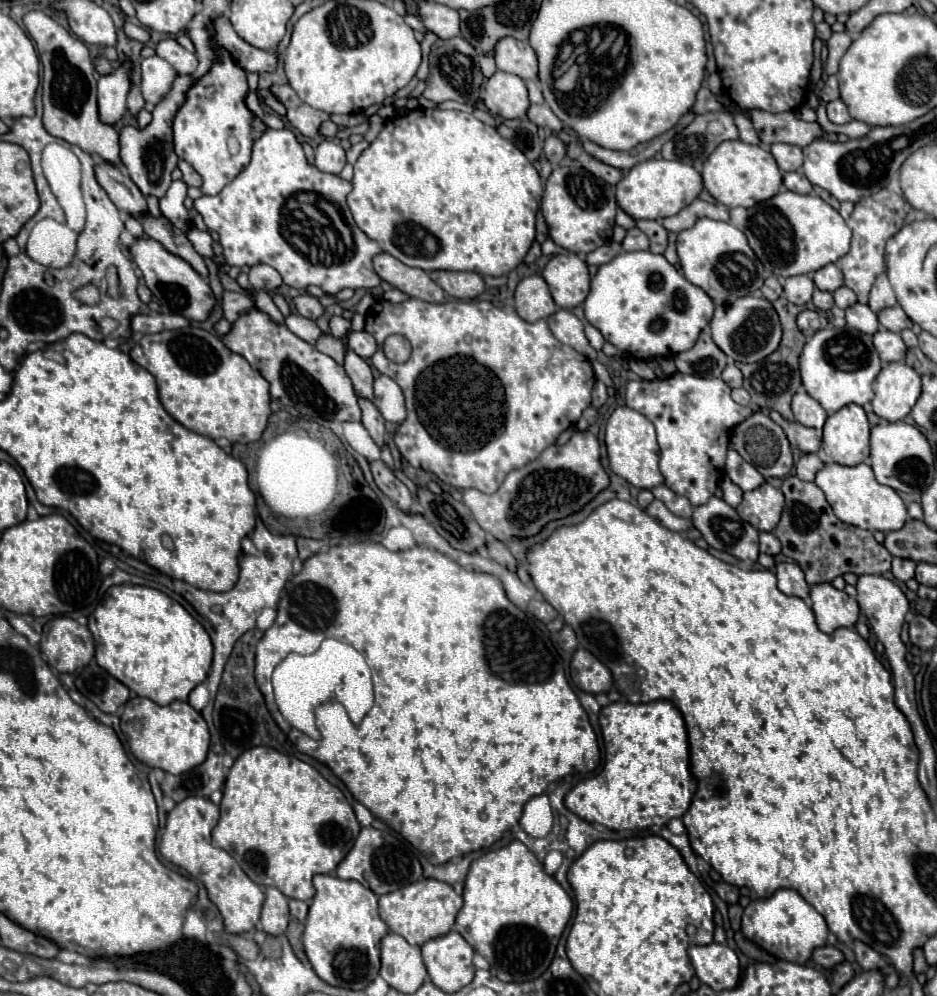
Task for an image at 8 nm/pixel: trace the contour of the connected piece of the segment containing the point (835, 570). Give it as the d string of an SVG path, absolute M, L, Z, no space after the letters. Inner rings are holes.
M786 476L782 482L782 494L786 496L786 504L774 534L782 542L782 554L798 562L810 586L818 582L832 582L836 576L844 576L846 572L862 576L884 574L890 570L892 556L884 544L878 544L870 530L862 530L838 520L824 498L824 492L814 482Z

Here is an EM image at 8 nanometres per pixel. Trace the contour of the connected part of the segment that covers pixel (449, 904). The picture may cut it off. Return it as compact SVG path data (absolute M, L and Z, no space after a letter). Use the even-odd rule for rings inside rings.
M432 878L418 880L414 884L408 884L406 888L380 896L380 918L388 924L392 932L400 934L402 938L416 946L422 946L430 938L448 934L454 926L454 918L460 908L462 896L456 894L450 884Z

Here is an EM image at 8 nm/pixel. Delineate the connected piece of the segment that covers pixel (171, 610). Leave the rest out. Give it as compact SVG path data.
M120 584L108 588L106 596L88 617L88 628L94 638L95 660L116 680L142 698L150 698L160 706L174 700L186 700L194 686L204 682L212 664L212 642L200 622L196 622L178 602L160 590L148 586Z

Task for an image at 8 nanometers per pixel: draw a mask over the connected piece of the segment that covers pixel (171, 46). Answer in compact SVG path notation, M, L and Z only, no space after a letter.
M166 38L158 44L156 54L160 58L164 58L178 74L194 74L194 68L198 66L198 60L192 52L184 50L174 38Z

